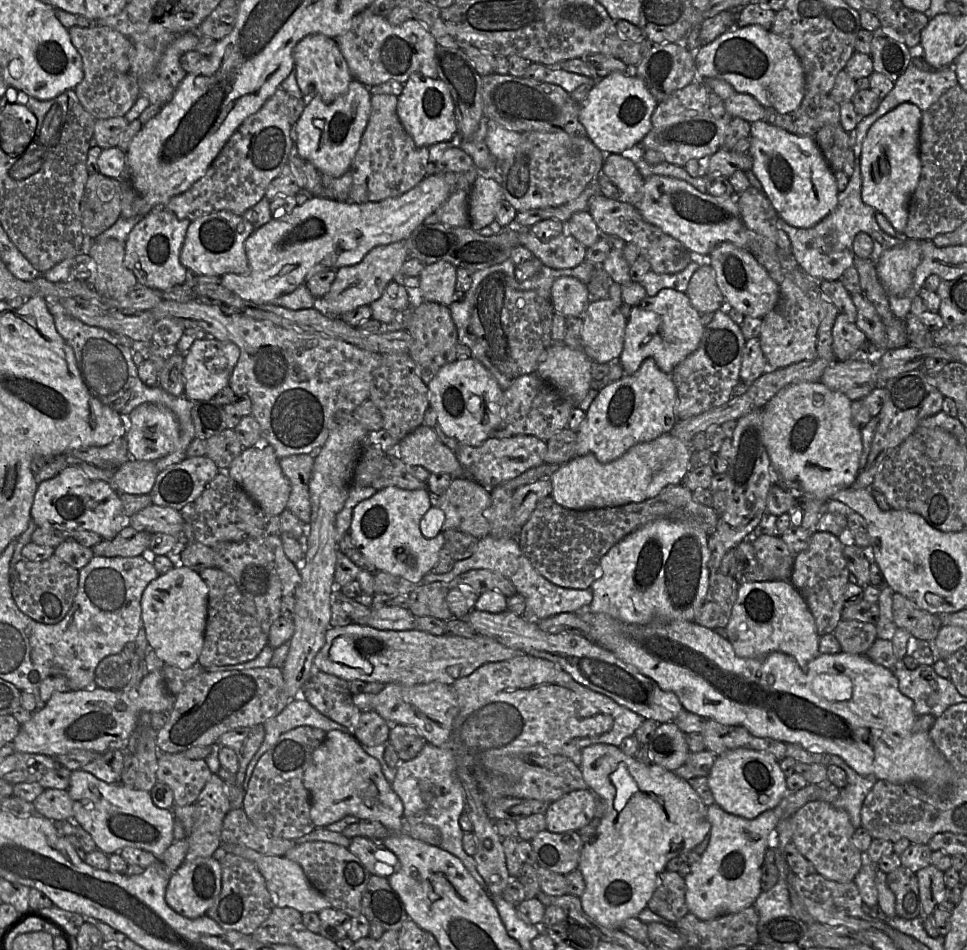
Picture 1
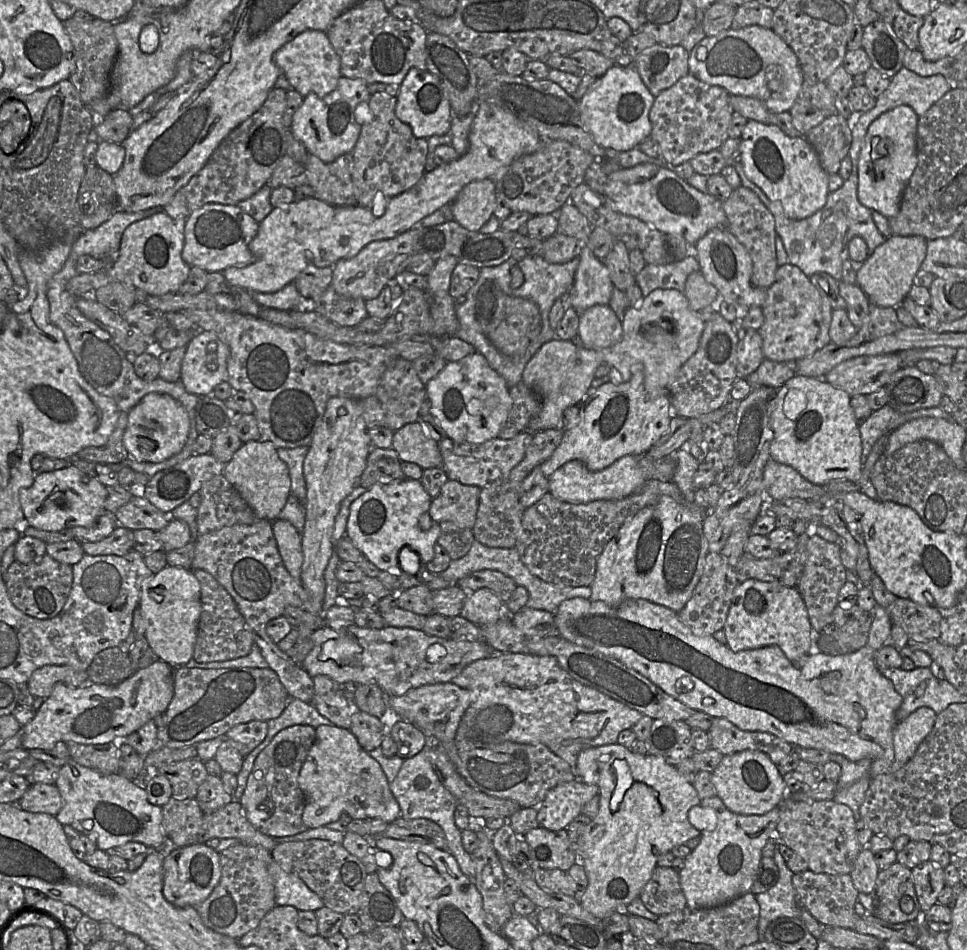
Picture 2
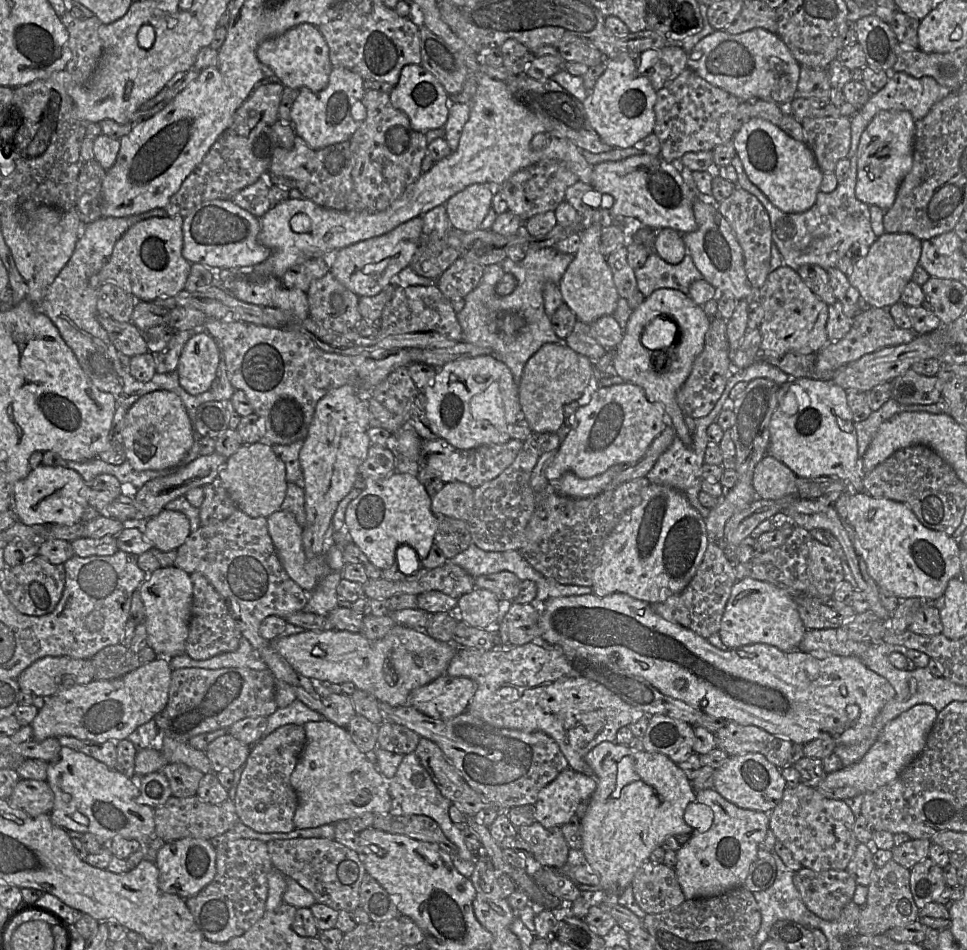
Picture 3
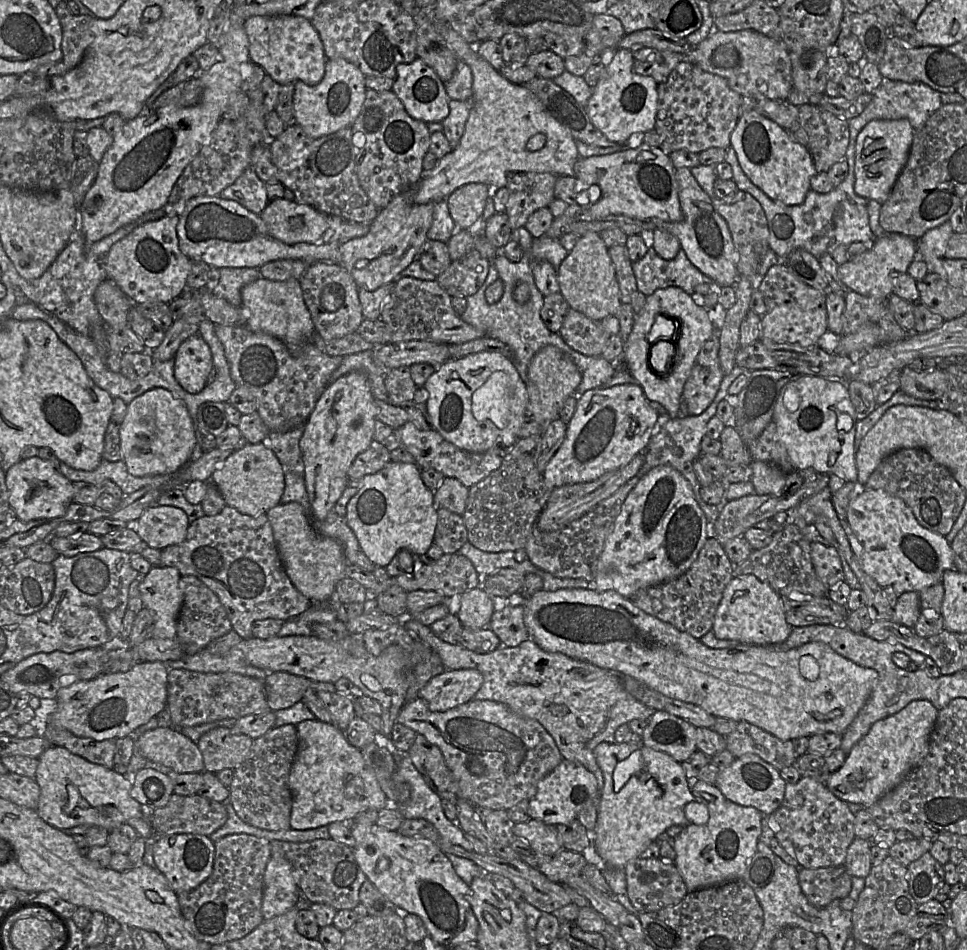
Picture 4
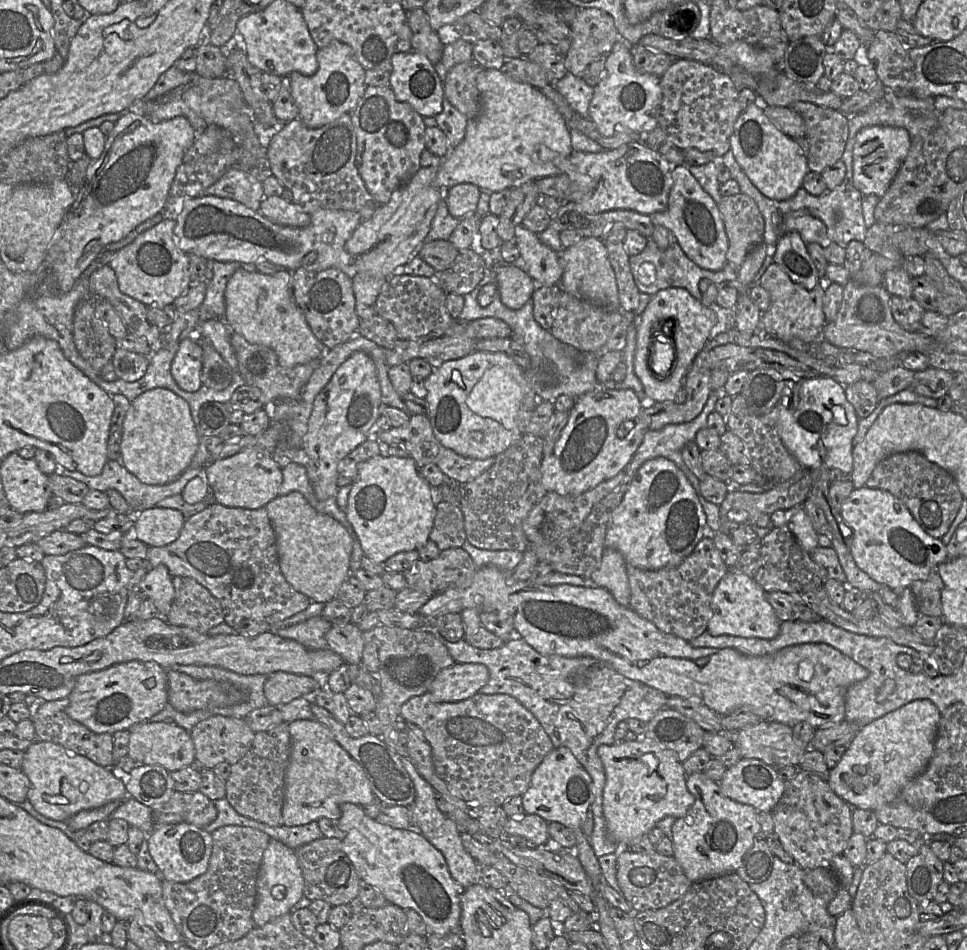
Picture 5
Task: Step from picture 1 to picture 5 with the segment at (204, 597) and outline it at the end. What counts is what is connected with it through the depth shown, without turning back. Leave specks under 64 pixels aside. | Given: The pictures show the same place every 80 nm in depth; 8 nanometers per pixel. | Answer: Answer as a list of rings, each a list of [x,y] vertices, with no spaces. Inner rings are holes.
[[[165,565],[150,568],[140,582],[140,591],[144,598],[153,601],[161,617],[166,619],[175,595],[168,568]]]

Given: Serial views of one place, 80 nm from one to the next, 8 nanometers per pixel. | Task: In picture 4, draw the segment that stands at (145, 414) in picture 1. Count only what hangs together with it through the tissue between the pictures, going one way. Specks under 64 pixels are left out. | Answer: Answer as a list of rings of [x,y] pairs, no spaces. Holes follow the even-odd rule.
[[[152,388],[128,405],[120,427],[122,461],[136,477],[174,473],[190,458],[196,444],[193,422],[184,401],[165,388]]]

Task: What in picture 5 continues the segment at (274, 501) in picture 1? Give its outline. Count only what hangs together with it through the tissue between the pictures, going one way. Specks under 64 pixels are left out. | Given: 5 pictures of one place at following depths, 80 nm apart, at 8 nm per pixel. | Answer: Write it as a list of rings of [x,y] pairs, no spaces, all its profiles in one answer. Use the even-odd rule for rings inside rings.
[[[245,448],[242,451],[213,460],[202,474],[209,484],[214,502],[228,507],[257,509],[279,495],[283,481],[282,465],[263,449]]]

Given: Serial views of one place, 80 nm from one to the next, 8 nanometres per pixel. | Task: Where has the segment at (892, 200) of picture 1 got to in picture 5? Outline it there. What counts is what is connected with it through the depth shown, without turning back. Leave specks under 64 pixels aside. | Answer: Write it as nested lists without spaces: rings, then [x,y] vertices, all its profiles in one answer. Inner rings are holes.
[[[869,126],[856,135],[853,148],[853,184],[863,196],[882,198],[889,189],[901,165],[907,157],[912,139],[909,132],[900,127]]]

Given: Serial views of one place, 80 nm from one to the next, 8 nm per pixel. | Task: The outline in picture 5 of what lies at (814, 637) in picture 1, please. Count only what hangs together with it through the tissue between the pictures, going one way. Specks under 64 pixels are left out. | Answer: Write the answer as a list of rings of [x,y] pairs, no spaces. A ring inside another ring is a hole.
[[[729,568],[714,590],[707,631],[712,636],[772,639],[779,634],[780,624],[781,621],[766,599],[765,590],[748,575]]]

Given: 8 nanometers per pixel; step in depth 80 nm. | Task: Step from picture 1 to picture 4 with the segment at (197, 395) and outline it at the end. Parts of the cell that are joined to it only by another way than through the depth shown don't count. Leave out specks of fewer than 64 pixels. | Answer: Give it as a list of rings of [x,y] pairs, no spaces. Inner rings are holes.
[[[199,334],[192,335],[179,346],[174,359],[174,375],[180,386],[190,394],[201,392],[214,368],[208,344]]]

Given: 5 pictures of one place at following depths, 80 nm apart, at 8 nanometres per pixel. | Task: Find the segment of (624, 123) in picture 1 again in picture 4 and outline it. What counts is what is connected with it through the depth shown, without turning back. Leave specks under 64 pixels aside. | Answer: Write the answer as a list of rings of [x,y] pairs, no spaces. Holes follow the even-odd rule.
[[[617,48],[602,76],[593,88],[586,110],[594,127],[609,141],[625,144],[635,133],[655,130],[658,111],[658,83],[651,76],[633,72],[634,56],[628,49]]]

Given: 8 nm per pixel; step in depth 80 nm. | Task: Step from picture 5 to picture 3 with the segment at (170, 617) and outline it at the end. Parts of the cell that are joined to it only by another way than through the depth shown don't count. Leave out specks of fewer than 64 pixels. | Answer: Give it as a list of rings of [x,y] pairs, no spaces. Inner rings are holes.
[[[201,573],[190,574],[190,579],[193,584],[193,603],[185,653],[194,660],[205,660],[218,654],[236,651],[242,634],[225,600]]]

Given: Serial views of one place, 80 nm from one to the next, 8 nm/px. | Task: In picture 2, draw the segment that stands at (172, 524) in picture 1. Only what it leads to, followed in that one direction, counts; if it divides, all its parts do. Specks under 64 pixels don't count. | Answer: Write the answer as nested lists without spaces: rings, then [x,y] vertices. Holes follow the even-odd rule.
[[[135,496],[121,506],[114,516],[118,524],[133,531],[137,529],[159,531],[173,519],[172,513],[165,513],[146,498]]]

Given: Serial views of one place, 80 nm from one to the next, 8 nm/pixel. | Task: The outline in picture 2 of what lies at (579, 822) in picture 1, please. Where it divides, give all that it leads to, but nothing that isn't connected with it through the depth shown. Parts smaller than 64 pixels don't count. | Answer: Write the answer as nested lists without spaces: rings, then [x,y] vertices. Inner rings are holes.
[[[574,780],[551,789],[538,807],[537,820],[540,826],[558,831],[581,814],[583,807],[599,793],[596,785]]]

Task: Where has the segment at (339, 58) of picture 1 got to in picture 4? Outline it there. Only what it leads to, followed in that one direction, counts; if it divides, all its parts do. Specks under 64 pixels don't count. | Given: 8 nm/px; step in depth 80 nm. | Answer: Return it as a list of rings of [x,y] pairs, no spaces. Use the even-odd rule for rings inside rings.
[[[252,16],[244,23],[249,40],[249,57],[281,86],[302,81],[318,84],[325,74],[326,57],[318,32],[311,21],[302,16]]]

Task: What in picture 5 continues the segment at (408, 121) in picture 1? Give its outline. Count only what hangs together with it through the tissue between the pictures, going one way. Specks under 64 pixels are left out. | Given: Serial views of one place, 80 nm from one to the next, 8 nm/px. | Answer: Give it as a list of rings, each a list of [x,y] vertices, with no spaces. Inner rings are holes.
[[[414,50],[395,53],[391,57],[391,64],[390,87],[398,101],[409,104],[422,117],[435,117],[443,110],[443,82],[425,56]]]

